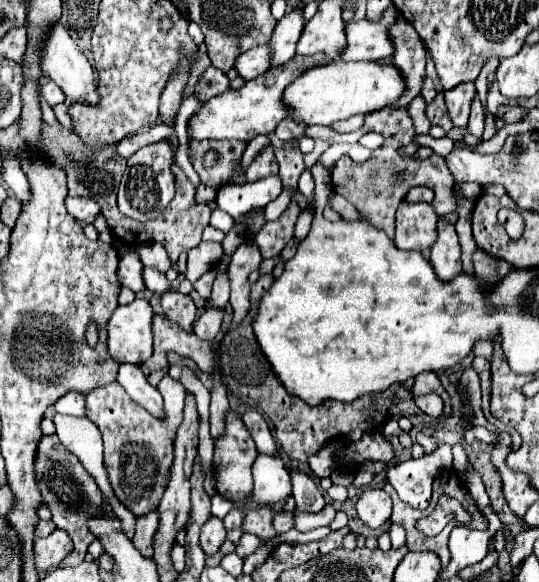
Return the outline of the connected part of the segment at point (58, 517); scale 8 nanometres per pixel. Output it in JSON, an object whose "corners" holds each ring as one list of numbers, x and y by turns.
{"corners":[[47,435,41,439,37,461,35,461,35,471,37,471,37,485,43,493,43,503,53,513,53,523,59,529,67,531,75,545,73,553,63,561,63,565,79,565,85,559,89,543,95,539,87,529,87,521,89,517,101,511,101,491,95,485,93,477,83,469,79,459,59,443,57,435]]}

